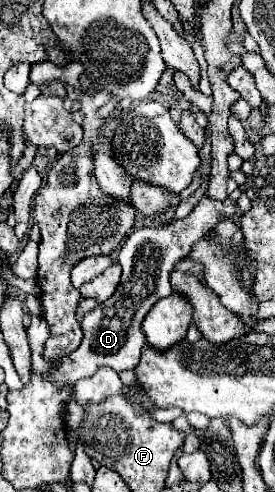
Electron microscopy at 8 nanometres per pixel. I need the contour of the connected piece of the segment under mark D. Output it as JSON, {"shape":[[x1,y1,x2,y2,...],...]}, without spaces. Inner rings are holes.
{"shape":[[204,195,194,205,190,215,180,221,166,223,162,227,134,229,118,253,118,263,122,265,122,281,110,299,106,299,102,305,98,305,96,309,88,311,82,317,80,325,84,331,84,339,74,353,62,357,58,363,48,363,42,357,42,345,50,337,48,335,50,329,42,317,32,315,32,323,26,329,28,341,32,345,32,373,48,375,54,381,54,385,64,389,64,387,72,387,78,379,92,377,96,373,96,369,102,365,112,367,116,373,134,369,140,361,142,345,146,341,146,337,142,333,142,321,156,301,160,301,162,297,168,297,172,293,172,287,168,283,172,267,190,253,194,241,200,241,216,225,216,221,234,219,236,211,238,211,236,201,232,201,232,199,214,201,208,195]]}

